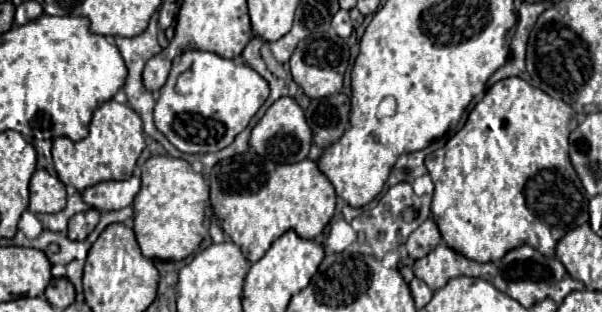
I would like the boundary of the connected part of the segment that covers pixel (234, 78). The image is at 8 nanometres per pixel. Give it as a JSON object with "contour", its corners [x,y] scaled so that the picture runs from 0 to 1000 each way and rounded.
{"contour":[[[317,160],[287,192],[277,269],[257,333],[261,417],[307,494],[347,494],[377,474],[447,308],[444,263],[410,205],[390,205],[354,167]]]}

